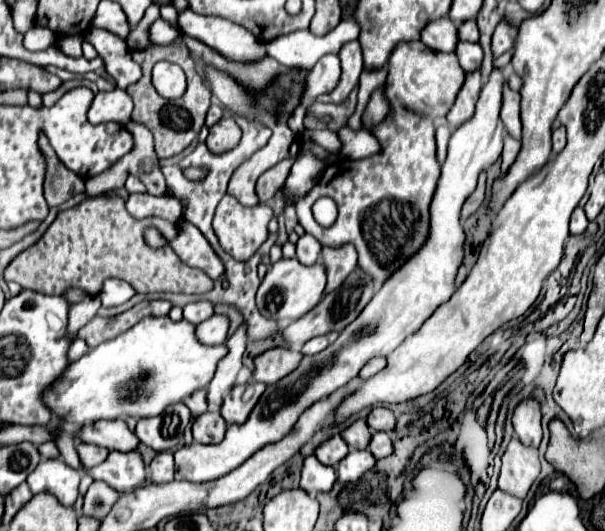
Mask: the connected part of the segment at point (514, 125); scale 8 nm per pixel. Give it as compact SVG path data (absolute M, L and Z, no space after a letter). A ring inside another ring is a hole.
M504 87L504 99L502 99L500 119L504 121L506 131L512 137L520 139L520 129L522 129L522 123L520 123L520 93L514 93L508 87Z

